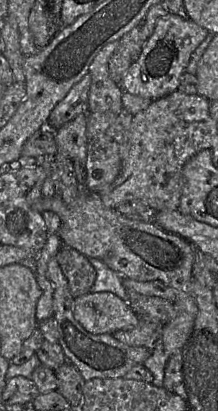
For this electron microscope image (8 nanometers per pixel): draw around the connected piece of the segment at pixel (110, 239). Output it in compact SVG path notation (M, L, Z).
M80 189L77 198L66 203L56 193L51 197L41 197L34 203L34 209L42 213L51 211L60 218L60 227L57 232L62 244L71 247L88 258L97 258L104 262L110 269L121 275L136 281L146 282L160 280L176 291L177 297L173 302L174 318L162 327L162 343L169 356L176 353L189 339L196 316L198 314L197 304L189 293L189 283L193 279L192 268L194 263L194 252L196 248L180 236L169 233L158 227L155 223L131 220L120 214L116 209L106 207L98 193L91 193Z

